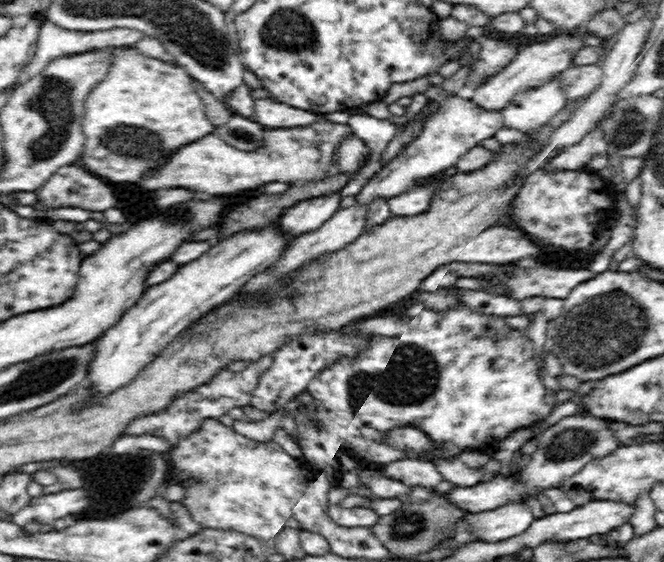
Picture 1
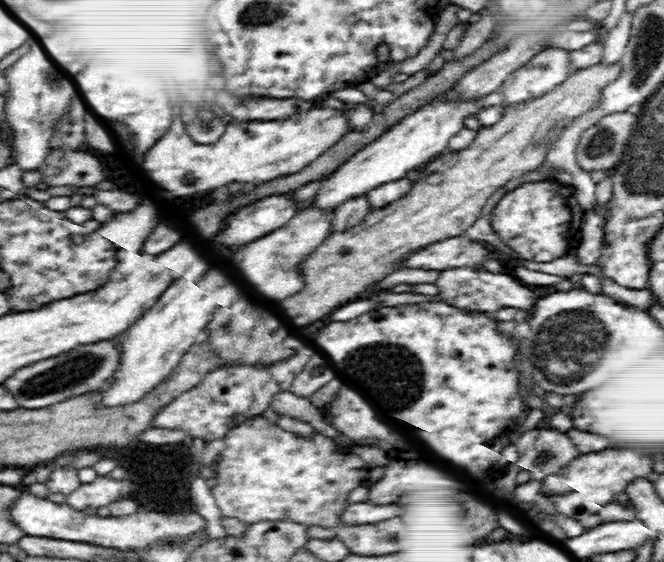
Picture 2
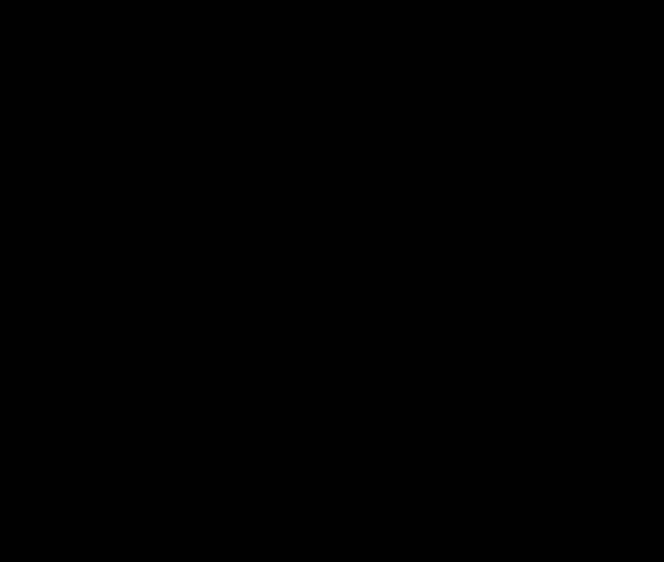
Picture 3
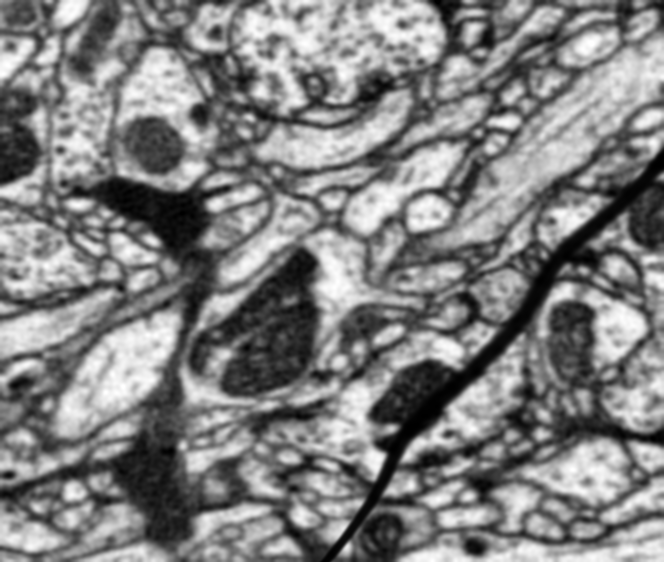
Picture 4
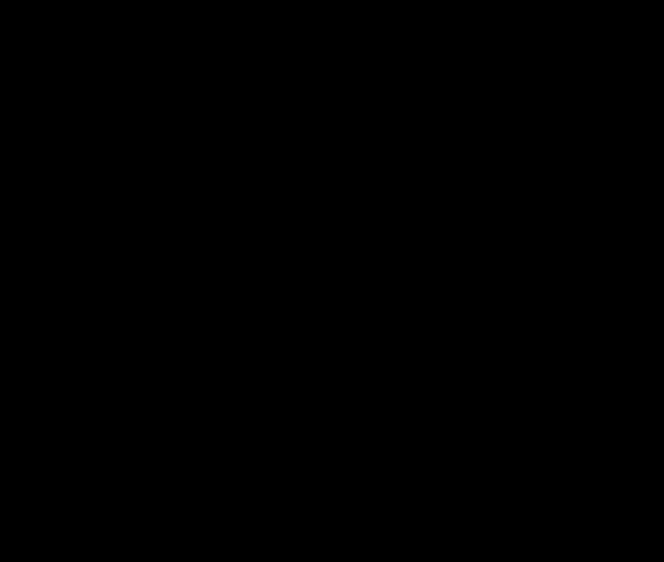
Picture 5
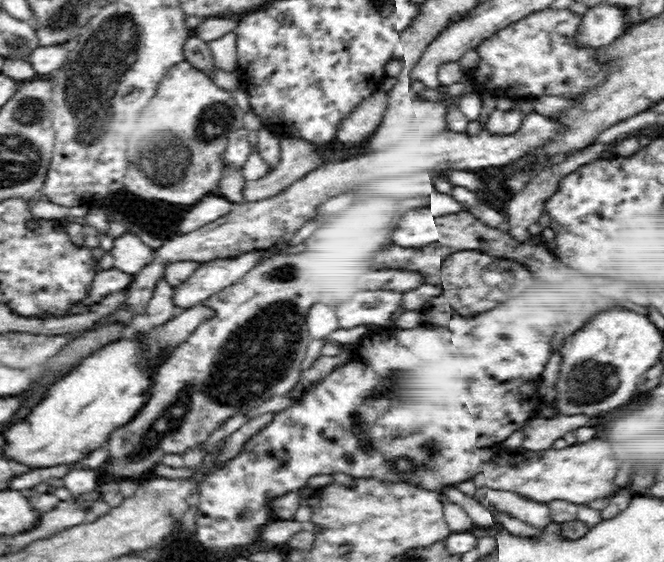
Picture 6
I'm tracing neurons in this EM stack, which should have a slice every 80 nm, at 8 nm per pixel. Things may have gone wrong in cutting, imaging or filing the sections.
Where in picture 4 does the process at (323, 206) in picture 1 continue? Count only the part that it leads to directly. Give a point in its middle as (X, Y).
(290, 216)

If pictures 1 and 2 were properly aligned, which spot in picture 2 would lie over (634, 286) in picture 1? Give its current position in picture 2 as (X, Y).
(601, 300)

